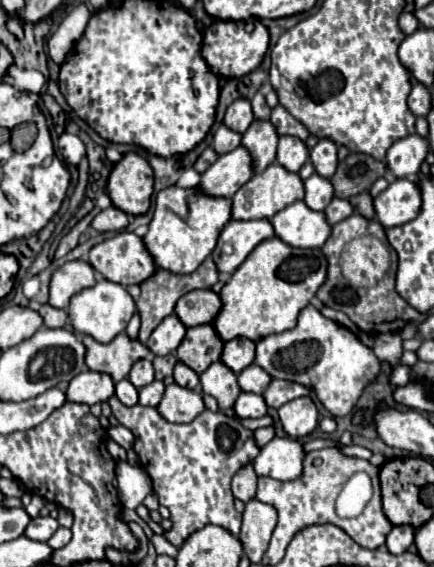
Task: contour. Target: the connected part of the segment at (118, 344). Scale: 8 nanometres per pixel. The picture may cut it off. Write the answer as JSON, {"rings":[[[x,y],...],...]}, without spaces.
{"rings":[[[126,333],[116,335],[110,343],[98,343],[90,335],[80,337],[88,347],[86,365],[92,371],[108,373],[114,381],[122,381],[128,377],[132,365],[140,359],[146,359],[150,349],[140,343],[140,339],[130,339]]]}

